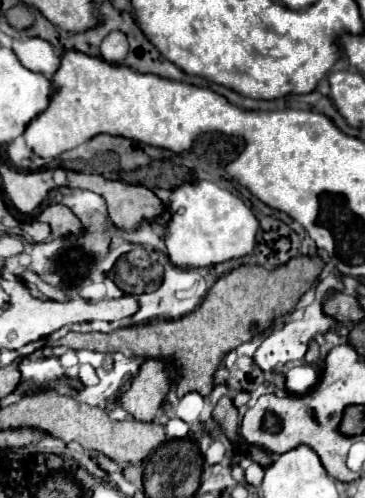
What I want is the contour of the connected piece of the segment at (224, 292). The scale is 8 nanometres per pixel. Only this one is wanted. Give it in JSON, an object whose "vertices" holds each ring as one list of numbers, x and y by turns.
{"vertices":[[295,256,275,270,247,264,233,268,217,278,203,302,193,312,177,320,153,320,121,328,115,334,91,336,89,348,99,352,117,352,117,348,123,344,123,354,129,358,165,358,175,364,179,372,179,380,173,386,177,396,197,390,203,398,207,398,215,388,215,372,223,364,225,356,237,346,253,340,249,320,257,320,261,328,271,328,277,318,283,318,297,306,301,296,315,284,323,268,325,262,319,256]]}

